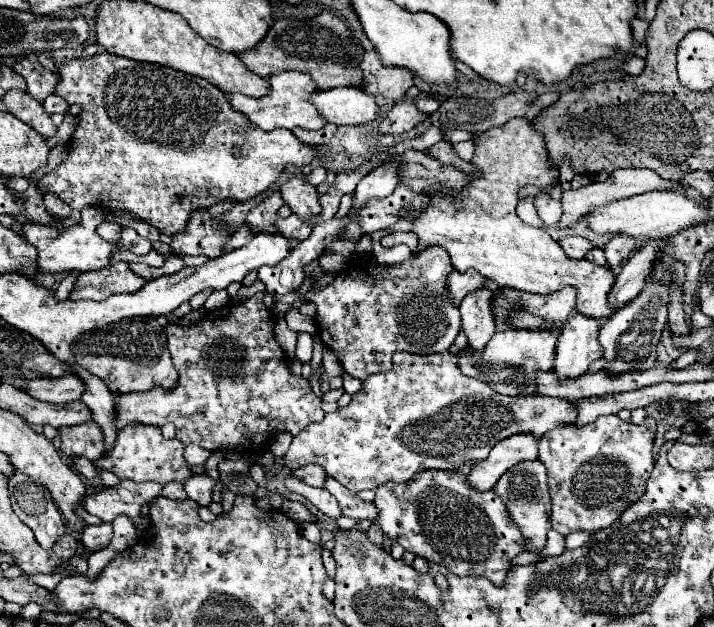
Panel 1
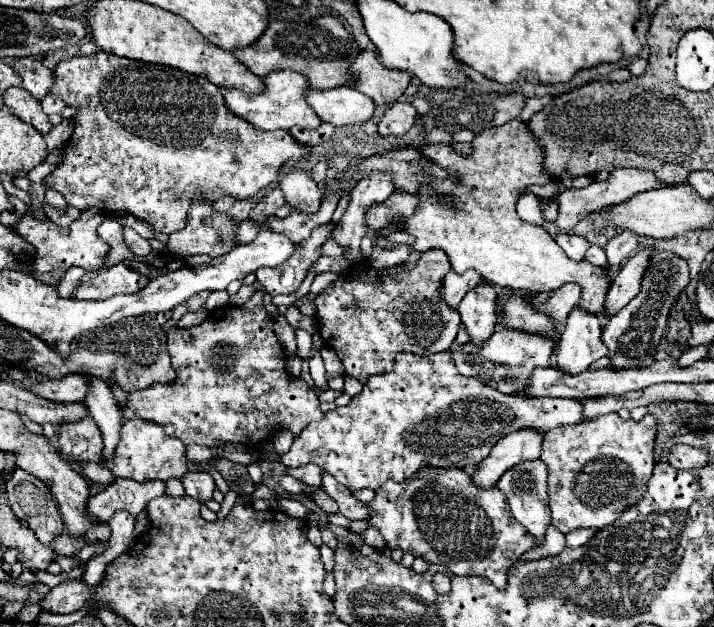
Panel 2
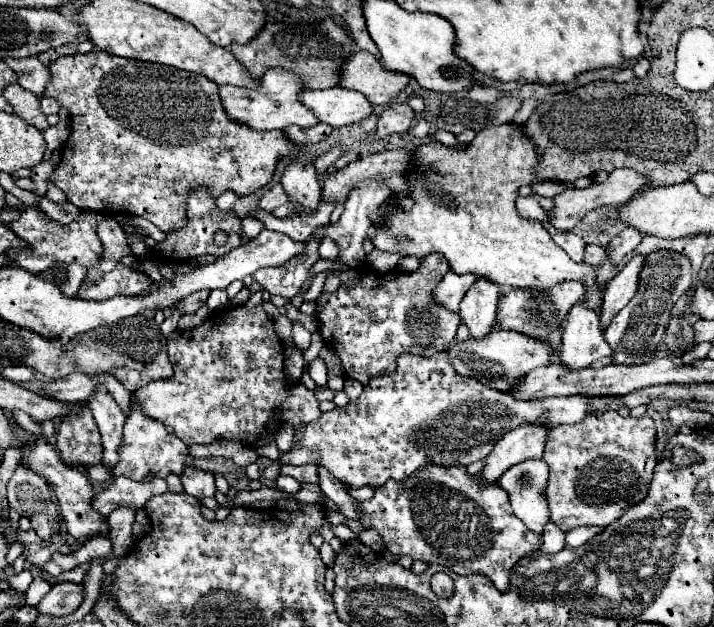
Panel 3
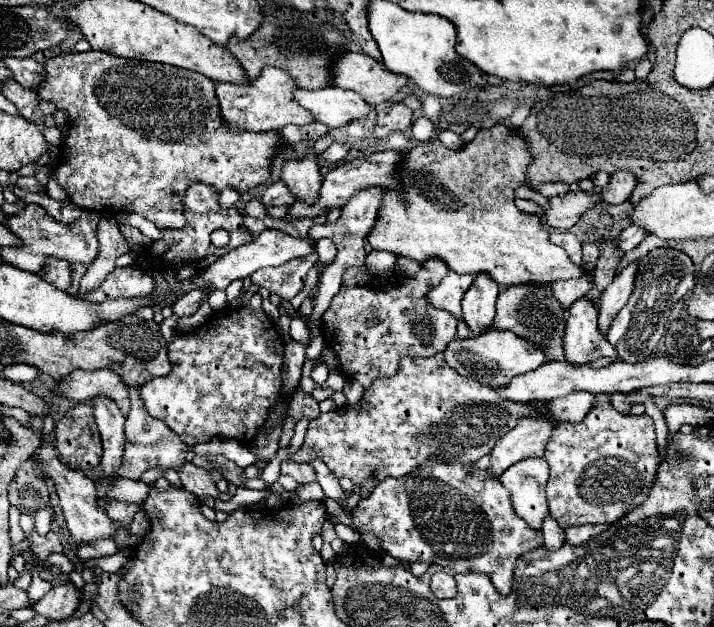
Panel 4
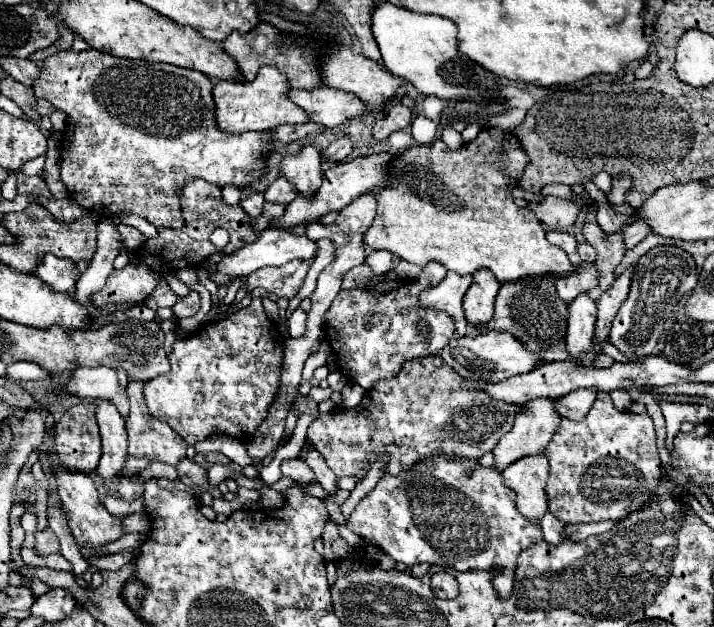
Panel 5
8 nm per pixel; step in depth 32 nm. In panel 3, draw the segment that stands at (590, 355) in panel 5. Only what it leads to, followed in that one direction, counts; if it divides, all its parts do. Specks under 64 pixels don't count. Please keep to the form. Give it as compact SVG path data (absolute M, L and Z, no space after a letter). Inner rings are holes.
M638 254L634 258L628 260L628 264L608 282L606 290L604 290L604 302L602 302L602 310L600 310L600 328L604 330L608 326L608 322L632 300L632 296L636 294L638 288L638 280L640 280L640 270L644 266L646 256Z

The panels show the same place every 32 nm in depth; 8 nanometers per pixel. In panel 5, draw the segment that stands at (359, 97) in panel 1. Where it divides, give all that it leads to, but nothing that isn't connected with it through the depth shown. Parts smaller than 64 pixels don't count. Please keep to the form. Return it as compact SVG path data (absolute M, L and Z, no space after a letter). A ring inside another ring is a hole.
M314 88L314 90L290 90L292 100L300 104L312 118L312 122L324 124L326 128L342 126L350 118L358 118L368 112L366 104L350 92L340 92L336 88Z

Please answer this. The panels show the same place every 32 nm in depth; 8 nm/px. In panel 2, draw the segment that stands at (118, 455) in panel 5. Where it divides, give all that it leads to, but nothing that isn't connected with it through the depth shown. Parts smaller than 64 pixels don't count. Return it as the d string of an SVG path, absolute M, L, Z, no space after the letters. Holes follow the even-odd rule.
M88 376L88 396L84 396L84 404L90 410L94 422L98 424L102 436L104 436L104 458L110 460L114 456L114 448L120 440L120 428L122 428L122 412L112 396L112 390L108 384L100 378Z

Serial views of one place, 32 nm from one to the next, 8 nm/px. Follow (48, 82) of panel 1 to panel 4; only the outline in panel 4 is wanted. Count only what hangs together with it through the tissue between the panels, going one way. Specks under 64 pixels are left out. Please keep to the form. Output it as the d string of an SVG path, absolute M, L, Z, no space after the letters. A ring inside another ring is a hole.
M4 58L4 64L12 70L14 74L14 80L18 84L22 84L24 88L30 88L34 92L38 92L40 84L44 82L44 66L40 62L36 62L34 58L26 58L26 60L20 60L20 58Z

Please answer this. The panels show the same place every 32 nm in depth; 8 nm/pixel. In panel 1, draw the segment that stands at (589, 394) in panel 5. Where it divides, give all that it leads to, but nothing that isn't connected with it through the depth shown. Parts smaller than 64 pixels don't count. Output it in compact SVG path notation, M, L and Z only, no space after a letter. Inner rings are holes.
M396 352L396 356L392 356L390 372L368 376L362 382L362 390L352 396L348 406L326 414L322 422L310 424L294 436L284 460L290 470L306 464L320 464L328 476L334 476L352 492L366 488L376 490L386 482L408 482L422 470L456 470L464 464L478 464L488 456L494 444L512 434L534 432L534 436L542 436L558 424L572 424L574 420L576 408L568 400L548 396L502 396L488 384L464 376L458 368L458 358L452 352L428 356Z

